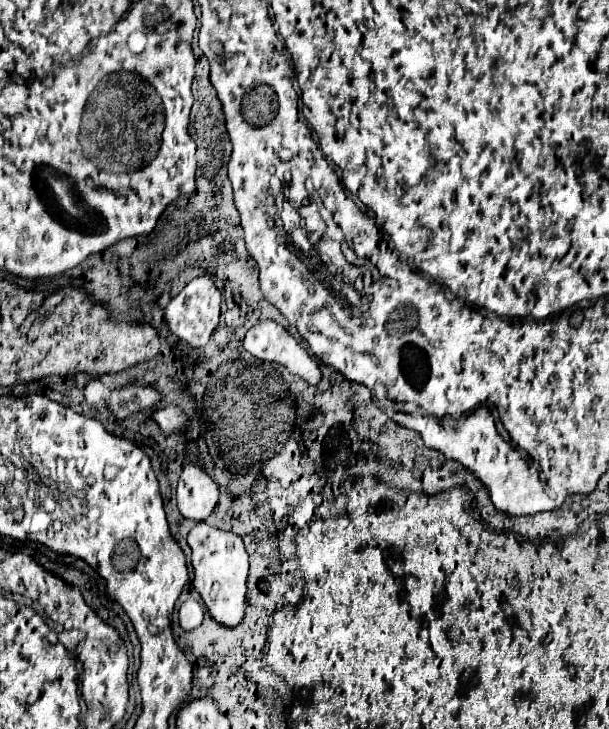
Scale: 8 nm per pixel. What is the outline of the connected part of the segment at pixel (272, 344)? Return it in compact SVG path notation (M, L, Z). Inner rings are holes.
M275 320L257 322L245 336L243 346L263 362L277 362L289 372L305 378L311 386L321 380L319 362Z

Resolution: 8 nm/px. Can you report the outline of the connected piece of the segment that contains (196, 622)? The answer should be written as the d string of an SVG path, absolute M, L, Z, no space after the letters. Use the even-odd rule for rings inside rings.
M187 600L181 604L179 608L179 620L181 620L181 628L183 630L193 630L197 626L201 626L203 620L203 606L195 600Z

